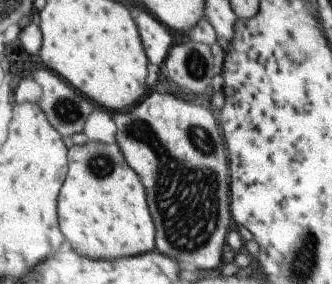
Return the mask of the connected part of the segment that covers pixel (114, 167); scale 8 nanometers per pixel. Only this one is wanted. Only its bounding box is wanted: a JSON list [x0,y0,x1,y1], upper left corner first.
[57,140,157,260]

